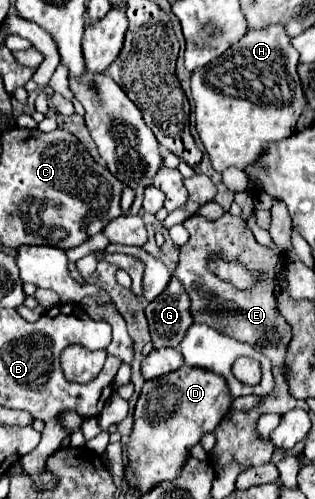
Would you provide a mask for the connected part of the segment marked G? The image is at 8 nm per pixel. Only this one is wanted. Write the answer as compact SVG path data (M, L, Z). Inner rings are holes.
M171 274L167 288L147 304L145 316L149 322L151 342L155 348L177 348L185 332L193 324L191 300L183 284Z

